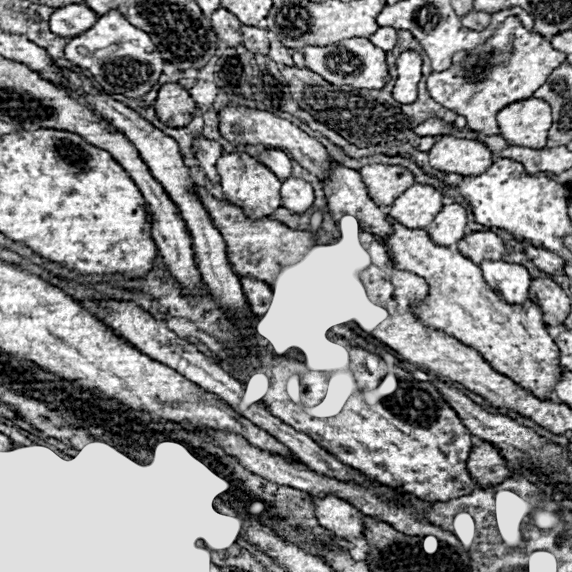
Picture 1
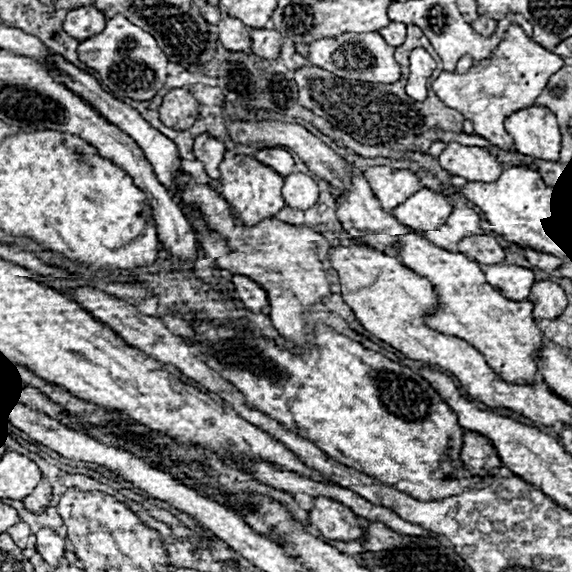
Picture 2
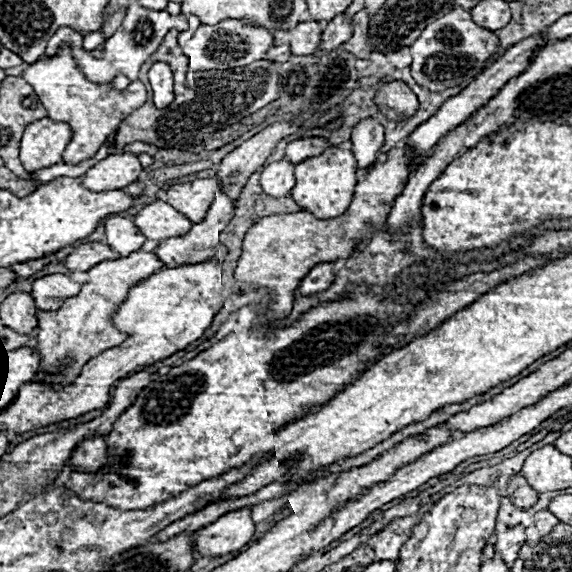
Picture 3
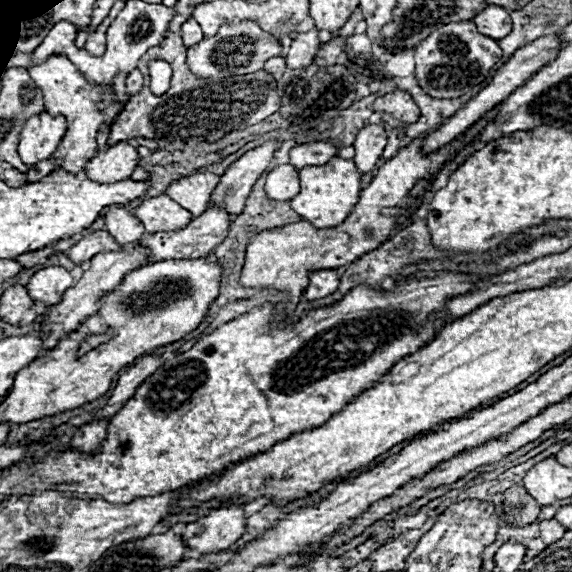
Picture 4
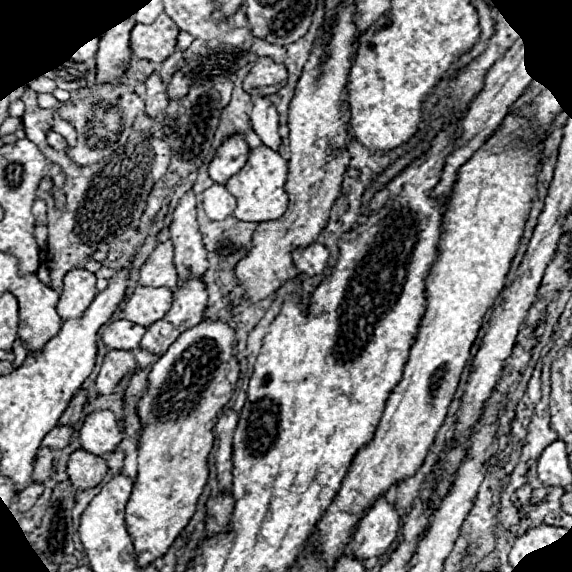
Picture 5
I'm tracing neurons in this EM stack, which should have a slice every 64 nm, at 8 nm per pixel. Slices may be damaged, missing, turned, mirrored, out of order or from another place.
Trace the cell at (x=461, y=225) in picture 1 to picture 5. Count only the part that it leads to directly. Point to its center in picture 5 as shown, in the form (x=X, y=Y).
(x=121, y=334)

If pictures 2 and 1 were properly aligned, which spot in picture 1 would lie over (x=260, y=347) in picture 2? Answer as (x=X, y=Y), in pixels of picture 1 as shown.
(x=261, y=346)

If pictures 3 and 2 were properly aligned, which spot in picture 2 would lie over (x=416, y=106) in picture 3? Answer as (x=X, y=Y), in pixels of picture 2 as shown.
(x=160, y=114)

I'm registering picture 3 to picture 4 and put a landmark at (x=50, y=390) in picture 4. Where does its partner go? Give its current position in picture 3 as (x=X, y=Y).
(x=52, y=399)

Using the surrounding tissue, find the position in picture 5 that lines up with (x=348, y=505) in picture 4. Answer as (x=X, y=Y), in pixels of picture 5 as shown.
(x=469, y=422)

